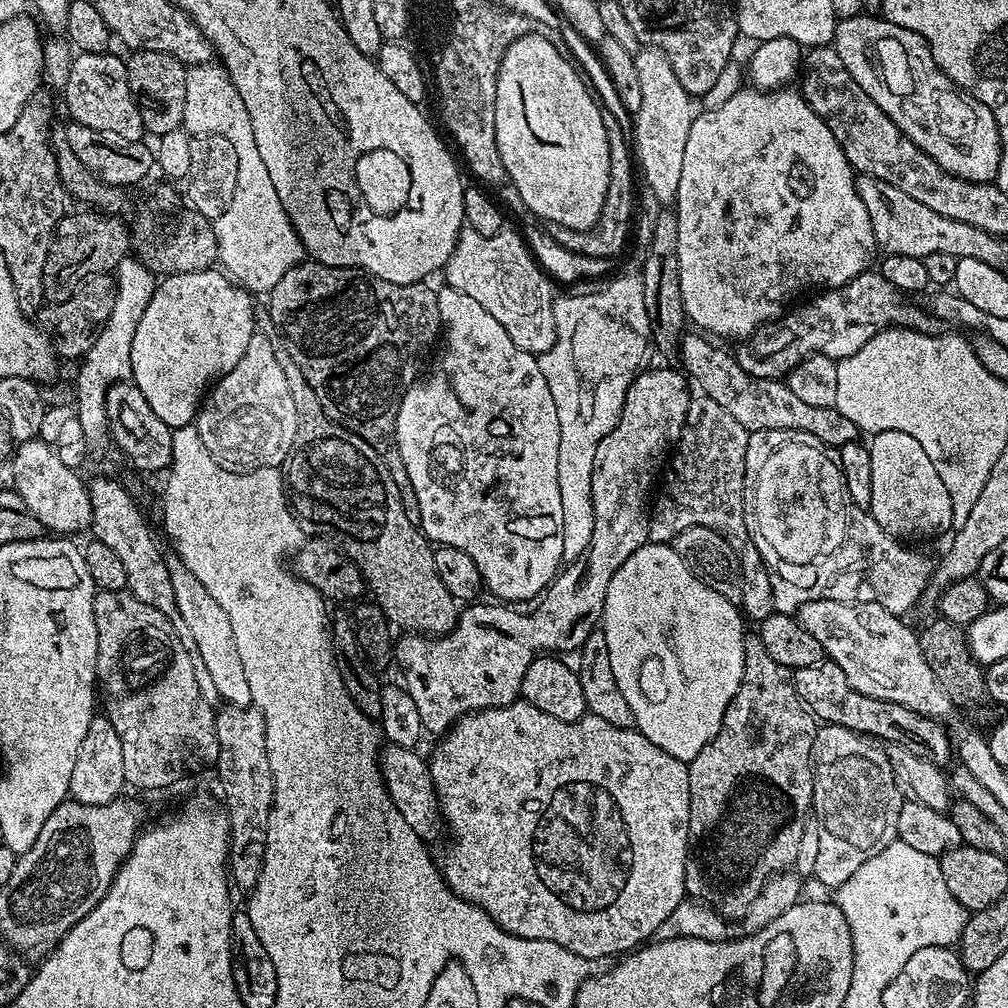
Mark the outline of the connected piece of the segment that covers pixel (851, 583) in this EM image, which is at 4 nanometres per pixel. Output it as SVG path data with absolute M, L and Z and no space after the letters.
M758 430L757 432L751 433L748 437L748 449L746 450L746 466L748 467L748 479L746 481L746 491L744 494L744 521L748 524L748 538L751 547L756 547L756 552L758 555L764 559L764 564L768 567L768 572L772 575L772 608L775 611L782 612L785 614L796 614L802 605L806 602L814 602L815 600L833 600L834 602L850 602L851 604L881 604L886 610L890 610L890 614L895 616L903 617L904 612L911 610L912 606L919 602L920 595L927 590L928 584L930 588L930 581L934 576L934 564L933 561L928 561L926 557L920 552L911 552L908 548L903 548L901 541L895 536L884 532L882 526L875 521L875 518L871 515L868 510L859 508L854 502L854 498L850 498L850 490L846 486L846 478L844 477L844 472L840 469L840 461L838 459L837 453L833 451L831 447L821 438L815 437L814 434L803 432L802 430Z

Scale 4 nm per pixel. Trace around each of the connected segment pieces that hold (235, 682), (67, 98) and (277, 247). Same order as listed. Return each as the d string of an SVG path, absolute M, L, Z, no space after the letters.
M193 576L192 582L173 582L172 593L178 614L182 614L182 619L194 637L194 652L199 667L206 680L208 675L213 690L224 699L225 705L233 708L251 705L250 682L246 682L246 670L242 670L242 658L238 658L238 646L234 643L234 630L230 630L230 618L226 618L222 606L210 598L202 582L194 582Z
M112 50L100 53L77 51L72 57L70 79L62 96L75 123L90 126L90 130L102 130L102 134L118 134L118 138L127 140L140 140L145 135L140 105L127 84L127 66Z
M258 142L252 143L252 148L240 148L240 144L235 144L234 154L238 154L238 186L234 186L234 198L230 198L230 206L226 206L226 210L213 223L212 235L216 237L219 263L221 265L224 263L223 267L233 277L240 276L236 278L241 285L249 289L257 288L264 294L276 285L280 273L301 263L306 253L304 245L300 243L300 235L284 213L284 207L278 198L278 190L274 190L274 182L270 182L270 174L267 173L266 166L258 154Z

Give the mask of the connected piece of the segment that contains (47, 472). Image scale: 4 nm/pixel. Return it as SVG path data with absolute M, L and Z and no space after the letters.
M37 438L23 441L10 457L12 484L20 495L19 503L52 534L87 533L92 526L92 507L88 497L87 483L75 467L67 465L59 457L55 447Z

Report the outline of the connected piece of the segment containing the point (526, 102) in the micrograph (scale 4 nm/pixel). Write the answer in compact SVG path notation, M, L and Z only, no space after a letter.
M528 35L517 38L504 52L504 57L499 62L497 74L497 98L494 102L494 130L498 142L498 154L502 158L502 166L506 166L512 184L522 194L522 202L525 209L531 212L533 217L548 220L549 225L561 224L574 230L583 232L595 227L600 221L600 212L604 209L604 203L608 198L608 182L613 179L612 172L612 148L608 145L608 128L604 125L605 113L598 103L597 97L590 91L585 77L578 71L577 65L561 49L555 47L544 37Z

